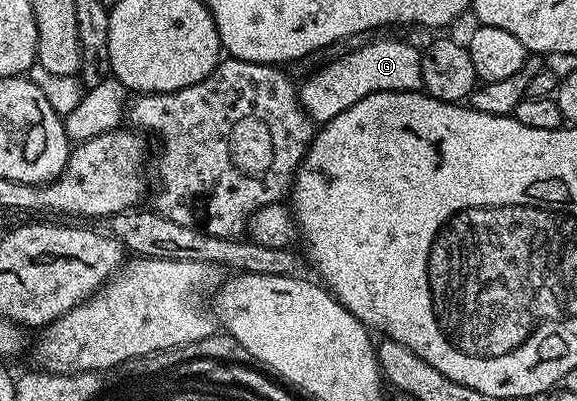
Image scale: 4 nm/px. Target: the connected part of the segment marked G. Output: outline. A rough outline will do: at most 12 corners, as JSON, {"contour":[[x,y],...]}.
{"contour":[[374,40],[301,81],[315,122],[377,92],[422,88],[422,52]]}

